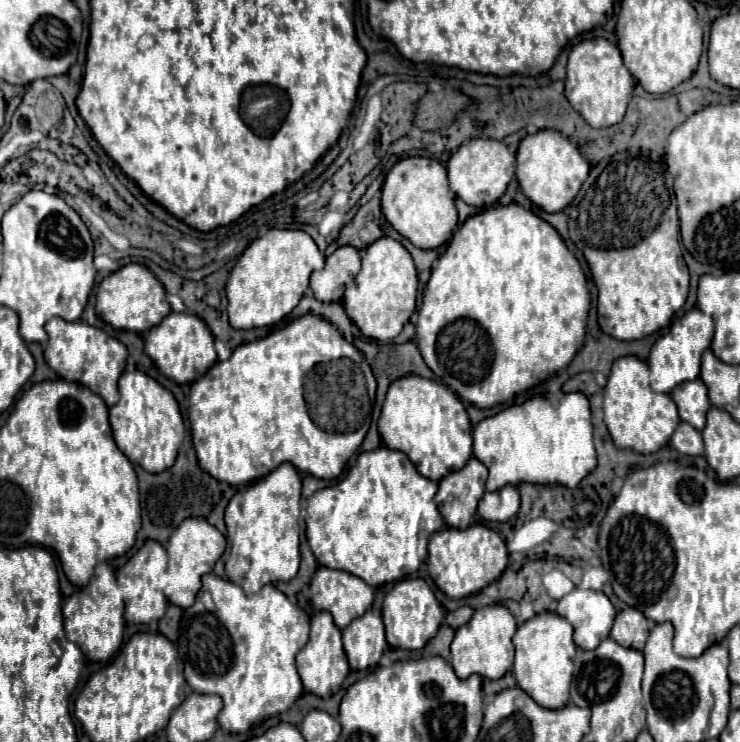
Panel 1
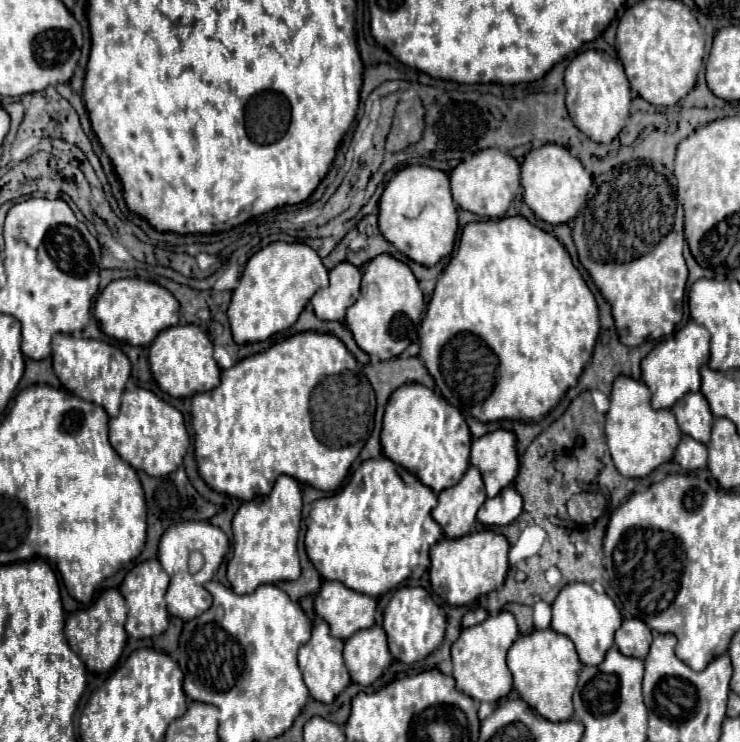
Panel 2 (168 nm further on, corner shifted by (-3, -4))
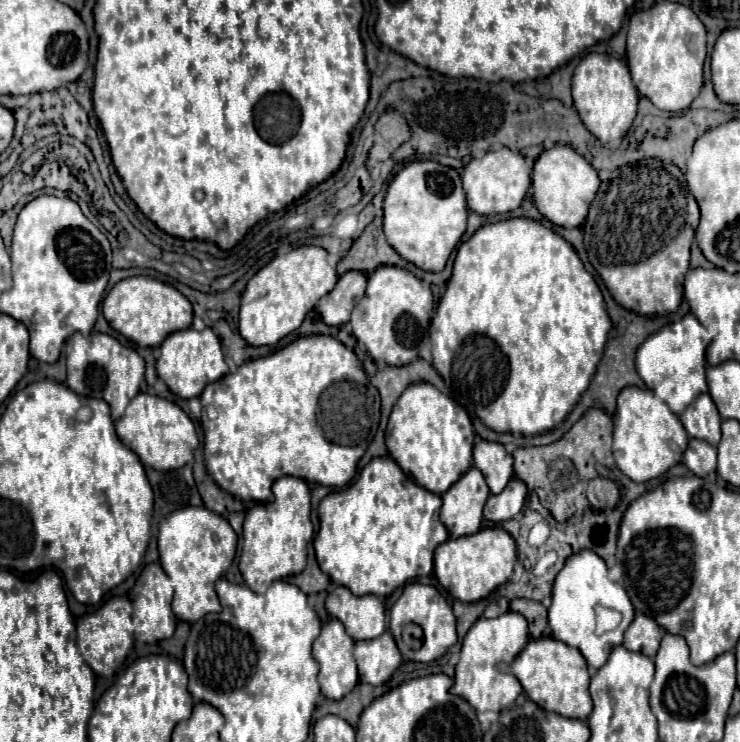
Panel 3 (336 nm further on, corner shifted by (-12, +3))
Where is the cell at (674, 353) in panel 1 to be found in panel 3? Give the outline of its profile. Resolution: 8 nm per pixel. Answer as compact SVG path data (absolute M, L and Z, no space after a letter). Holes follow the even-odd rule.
M686 314L684 318L662 326L658 332L650 334L636 350L636 372L644 380L646 388L662 398L674 414L684 412L692 400L704 392L708 392L708 384L704 378L706 370L706 348L710 344L708 330L692 316Z

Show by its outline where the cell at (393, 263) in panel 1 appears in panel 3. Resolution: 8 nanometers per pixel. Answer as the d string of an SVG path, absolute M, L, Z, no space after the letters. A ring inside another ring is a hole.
M378 268L368 278L368 288L364 298L356 304L350 318L352 334L362 342L374 362L384 362L388 366L406 366L418 358L420 344L428 340L430 312L434 308L434 296L430 288L402 270L402 268Z

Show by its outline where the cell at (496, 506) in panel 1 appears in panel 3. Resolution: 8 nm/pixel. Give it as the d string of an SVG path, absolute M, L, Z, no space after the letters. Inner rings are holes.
M512 478L500 494L488 498L484 506L484 518L490 522L504 522L514 518L524 508L526 494L528 494L526 484L518 478Z

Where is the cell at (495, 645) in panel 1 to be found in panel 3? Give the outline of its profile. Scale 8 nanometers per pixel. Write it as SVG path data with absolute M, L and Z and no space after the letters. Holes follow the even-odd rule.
M506 612L492 620L478 618L476 624L464 636L460 662L456 664L454 686L450 692L454 696L460 696L462 700L466 700L476 712L486 712L486 710L500 712L500 710L508 708L522 692L522 686L514 676L498 672L496 664L498 662L510 664L522 652L526 642L528 642L528 622L522 614Z

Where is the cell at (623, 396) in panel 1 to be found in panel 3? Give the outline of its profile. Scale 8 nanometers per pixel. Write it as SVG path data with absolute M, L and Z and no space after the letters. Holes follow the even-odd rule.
M628 386L618 396L618 410L614 414L614 442L612 454L616 466L634 482L648 482L662 476L674 464L682 460L688 446L688 434L684 432L676 414L670 412L664 400L652 392L636 386Z

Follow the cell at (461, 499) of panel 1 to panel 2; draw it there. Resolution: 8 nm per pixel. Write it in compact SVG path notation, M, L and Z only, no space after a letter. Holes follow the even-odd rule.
M471 465L455 487L443 489L439 493L439 505L431 511L431 515L441 525L445 537L467 535L485 499L487 493L481 473Z

